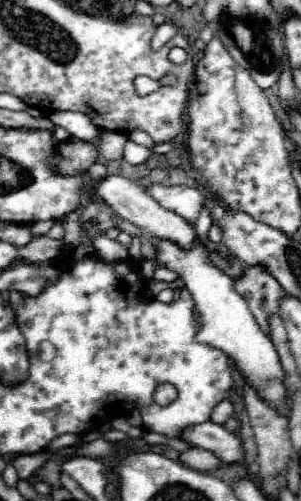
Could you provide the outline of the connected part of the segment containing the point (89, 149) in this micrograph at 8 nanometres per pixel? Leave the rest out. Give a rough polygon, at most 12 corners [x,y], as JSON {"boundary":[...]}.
{"boundary":[[85,141],[59,143],[57,169],[87,171],[97,149]]}

